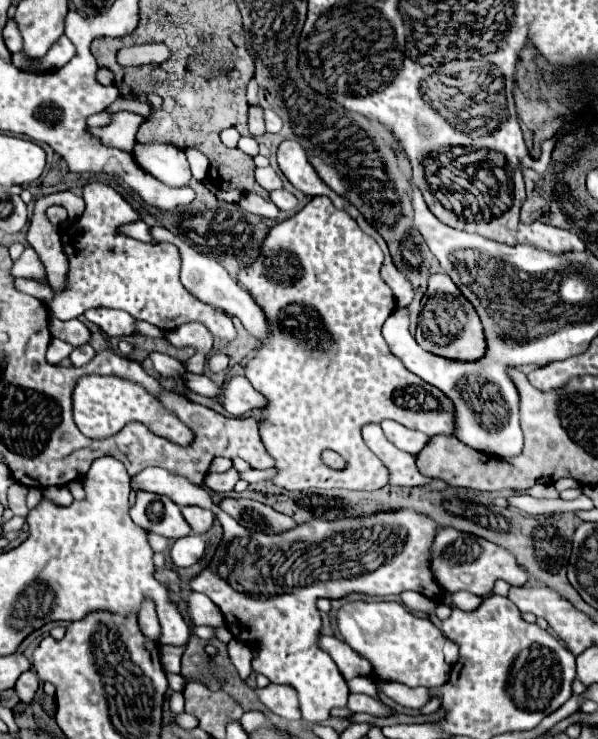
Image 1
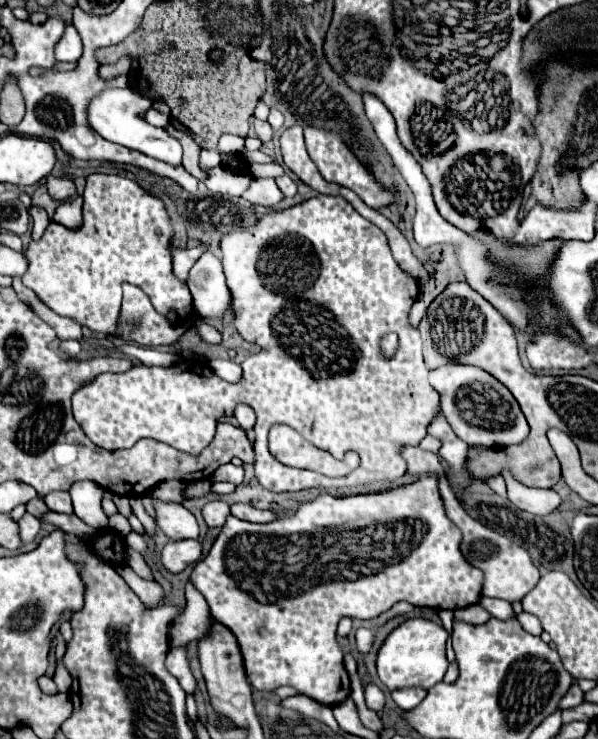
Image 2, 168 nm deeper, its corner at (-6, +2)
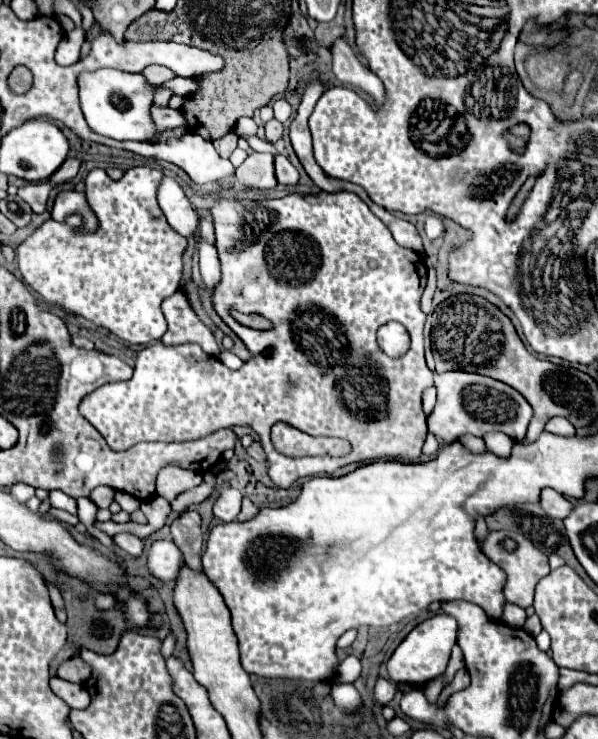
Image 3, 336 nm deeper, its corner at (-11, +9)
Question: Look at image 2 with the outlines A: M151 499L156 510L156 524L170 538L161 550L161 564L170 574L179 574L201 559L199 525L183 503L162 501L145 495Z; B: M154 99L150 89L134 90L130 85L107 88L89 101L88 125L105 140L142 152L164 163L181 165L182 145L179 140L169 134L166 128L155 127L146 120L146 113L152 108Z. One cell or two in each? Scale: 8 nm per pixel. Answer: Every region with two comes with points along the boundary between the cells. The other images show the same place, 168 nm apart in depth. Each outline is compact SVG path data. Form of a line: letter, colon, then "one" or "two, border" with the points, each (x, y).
A: two, border (198, 539), (184, 539), (170, 541)
B: one

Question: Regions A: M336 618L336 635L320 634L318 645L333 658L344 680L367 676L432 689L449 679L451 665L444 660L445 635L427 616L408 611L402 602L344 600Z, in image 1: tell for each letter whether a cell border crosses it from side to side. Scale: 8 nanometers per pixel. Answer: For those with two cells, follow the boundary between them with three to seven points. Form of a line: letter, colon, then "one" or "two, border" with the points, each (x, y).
A: two, border (336, 633), (372, 665), (372, 673), (375, 677)

